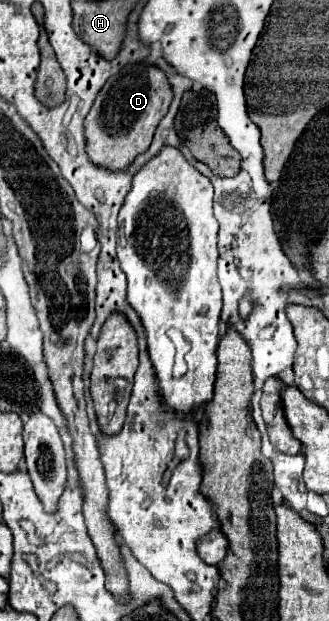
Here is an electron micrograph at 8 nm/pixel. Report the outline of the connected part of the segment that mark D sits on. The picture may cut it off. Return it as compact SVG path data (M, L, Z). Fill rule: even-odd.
M124 66L118 78L108 78L84 120L86 154L92 160L92 164L108 168L112 172L128 170L136 156L148 150L154 130L168 112L170 102L172 88L166 80L166 74L156 66Z

